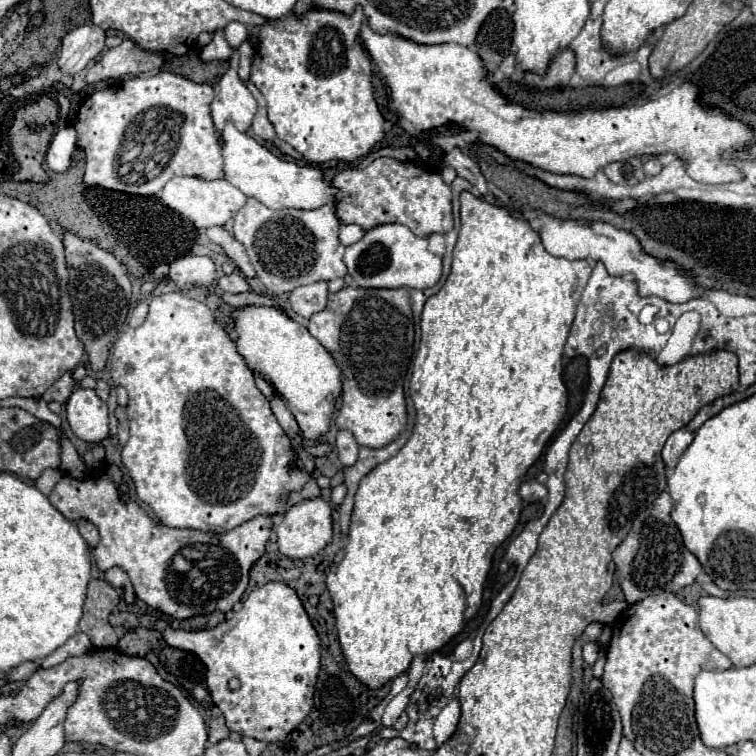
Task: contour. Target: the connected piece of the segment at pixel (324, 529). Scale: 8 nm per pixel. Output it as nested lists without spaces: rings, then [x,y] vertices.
[[[320,497],[300,501],[300,503],[288,507],[288,511],[282,515],[282,519],[278,521],[274,531],[276,531],[278,549],[280,549],[282,555],[286,555],[290,559],[304,559],[304,557],[316,555],[332,539],[332,511],[330,511],[330,505]]]

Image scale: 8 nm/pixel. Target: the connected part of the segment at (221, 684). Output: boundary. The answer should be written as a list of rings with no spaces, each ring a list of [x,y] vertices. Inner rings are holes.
[[[266,583],[264,587],[254,589],[242,607],[234,611],[224,623],[216,625],[214,629],[198,629],[198,631],[186,631],[186,629],[174,629],[166,625],[166,621],[156,621],[152,625],[158,633],[162,633],[164,641],[170,647],[178,647],[184,651],[194,651],[206,665],[205,683],[208,691],[214,699],[214,703],[220,707],[226,725],[230,731],[254,737],[258,741],[276,743],[286,739],[286,735],[300,725],[306,715],[312,709],[312,697],[314,697],[314,685],[320,671],[320,637],[316,629],[310,623],[310,617],[296,595],[292,587],[286,583]],[[236,677],[240,679],[240,689],[230,691],[228,681]]]

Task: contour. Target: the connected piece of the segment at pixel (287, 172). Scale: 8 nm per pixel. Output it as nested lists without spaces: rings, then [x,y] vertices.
[[[230,121],[224,127],[224,173],[226,181],[234,187],[238,187],[246,197],[254,197],[268,209],[318,209],[322,205],[336,205],[338,203],[338,189],[324,181],[322,169],[312,165],[296,165],[294,161],[282,161],[276,155],[272,155],[266,147],[256,143],[246,133],[240,133]]]

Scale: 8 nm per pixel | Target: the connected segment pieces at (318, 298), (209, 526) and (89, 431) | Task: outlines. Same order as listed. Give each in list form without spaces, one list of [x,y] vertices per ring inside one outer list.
[[[316,281],[304,287],[296,287],[294,291],[290,291],[290,307],[296,315],[310,319],[314,313],[326,309],[328,295],[330,289],[326,281]]]
[[[164,293],[154,299],[150,299],[150,311],[146,321],[136,329],[126,329],[112,347],[112,363],[110,363],[110,377],[114,385],[120,385],[128,391],[128,421],[130,421],[130,439],[124,445],[122,451],[122,463],[130,471],[130,477],[136,485],[136,495],[148,503],[154,511],[154,515],[166,525],[166,527],[186,527],[186,529],[200,529],[200,531],[212,531],[212,533],[228,533],[230,529],[246,523],[248,519],[256,515],[278,515],[284,513],[288,507],[288,495],[292,491],[300,491],[306,481],[312,477],[302,471],[294,469],[288,471],[288,463],[292,459],[290,439],[286,437],[284,429],[278,425],[274,413],[270,411],[268,399],[260,393],[260,389],[254,383],[254,373],[246,365],[244,357],[236,349],[236,341],[226,331],[226,321],[216,319],[212,309],[204,303],[192,299],[186,293]]]
[[[76,389],[66,403],[66,413],[68,425],[78,439],[98,443],[108,437],[108,407],[94,389]]]

